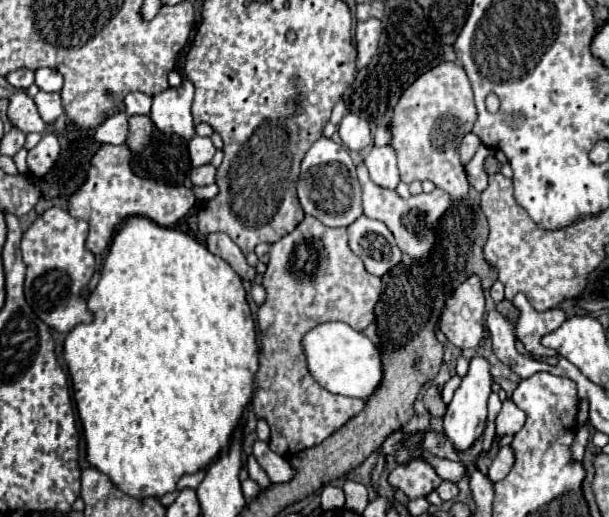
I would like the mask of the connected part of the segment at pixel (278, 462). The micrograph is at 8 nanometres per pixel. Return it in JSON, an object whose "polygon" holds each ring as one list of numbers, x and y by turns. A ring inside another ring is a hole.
{"polygon":[[257,441,253,445,252,455,255,457,259,465,265,469,265,473,269,475,271,483,285,483,289,481,295,471,291,467,291,463,287,461,287,457,279,457,275,455,267,443]]}

